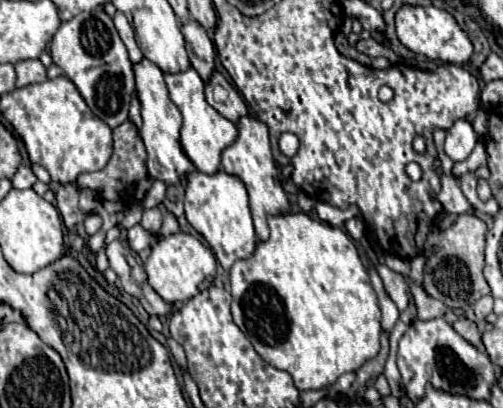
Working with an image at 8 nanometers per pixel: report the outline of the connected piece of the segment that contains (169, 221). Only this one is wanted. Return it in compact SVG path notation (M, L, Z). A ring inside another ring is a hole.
M160 205L160 209L162 209L162 213L164 213L164 221L162 221L162 231L164 231L166 235L172 235L172 233L180 231L180 229L178 229L178 221L176 221L176 217L174 217L172 213L168 213L168 211L164 209L164 205Z

